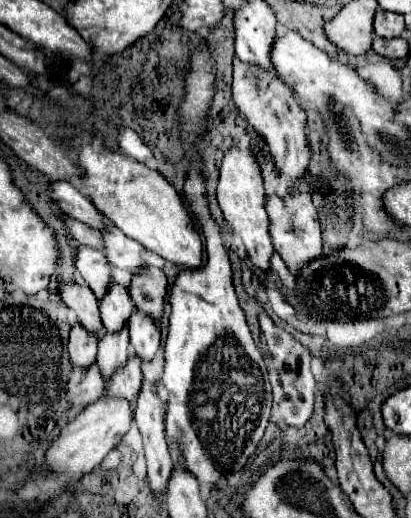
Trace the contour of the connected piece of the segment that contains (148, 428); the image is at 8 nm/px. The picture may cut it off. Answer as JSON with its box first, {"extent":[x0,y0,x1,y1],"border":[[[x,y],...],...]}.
{"extent":[134,381,174,497],"border":[[[144,381],[140,397],[136,401],[134,421],[136,421],[138,429],[140,429],[142,443],[144,443],[144,457],[146,457],[146,463],[148,463],[148,485],[150,485],[154,497],[162,497],[166,493],[166,485],[168,485],[168,479],[172,475],[174,461],[170,457],[168,441],[166,441],[166,433],[164,433],[164,407],[162,407],[162,401],[160,401],[158,393],[152,391],[152,385],[156,385],[156,383]]]}

